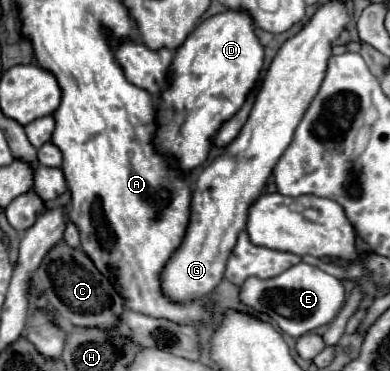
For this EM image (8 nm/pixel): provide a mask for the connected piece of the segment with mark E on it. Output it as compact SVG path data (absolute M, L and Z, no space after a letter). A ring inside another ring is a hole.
M298 262L280 276L268 280L250 276L240 288L240 302L256 314L268 314L282 332L298 338L336 318L340 306L344 304L344 286L342 280L326 274L324 270Z

